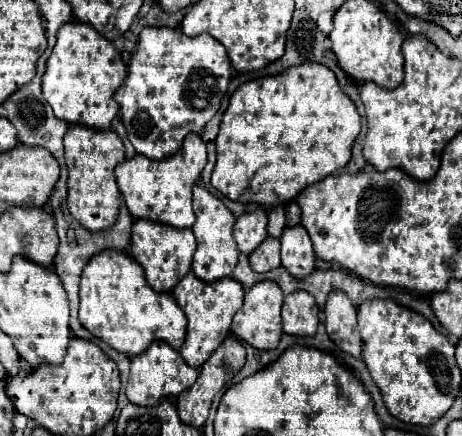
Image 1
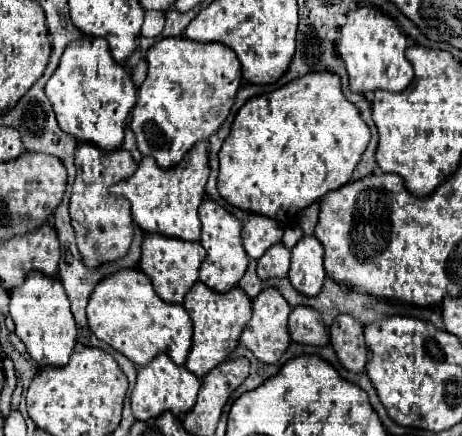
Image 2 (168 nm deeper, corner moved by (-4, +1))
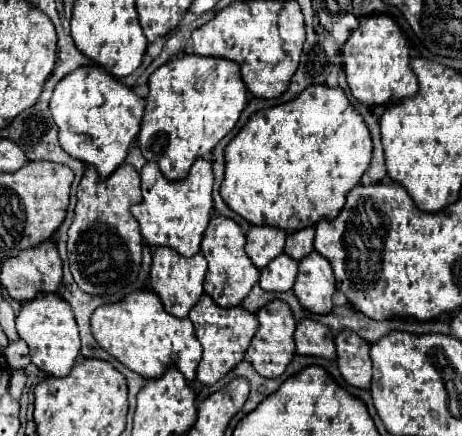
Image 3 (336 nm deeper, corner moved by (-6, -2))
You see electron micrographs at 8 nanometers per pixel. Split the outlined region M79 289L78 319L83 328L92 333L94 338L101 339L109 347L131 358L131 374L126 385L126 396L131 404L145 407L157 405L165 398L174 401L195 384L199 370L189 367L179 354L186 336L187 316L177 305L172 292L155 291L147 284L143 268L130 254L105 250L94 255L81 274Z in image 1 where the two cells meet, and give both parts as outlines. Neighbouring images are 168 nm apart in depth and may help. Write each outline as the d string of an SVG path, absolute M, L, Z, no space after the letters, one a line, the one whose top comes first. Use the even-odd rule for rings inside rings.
M105 250L85 265L79 287L78 319L109 347L127 357L137 357L154 342L164 342L179 351L186 336L187 316L172 292L159 292L147 284L141 265L126 252Z
M164 342L152 343L146 351L132 357L130 361L131 374L126 385L126 396L131 404L141 407L157 405L165 398L176 400L176 397L190 389L199 377L199 370L189 367L179 351Z

